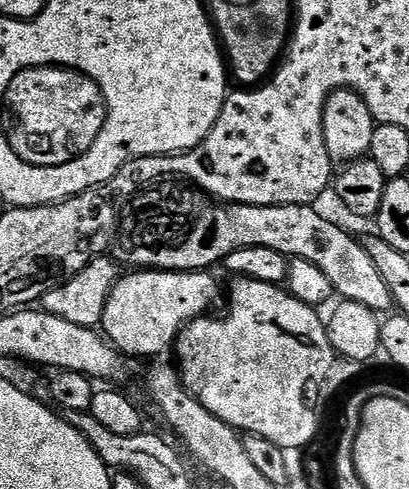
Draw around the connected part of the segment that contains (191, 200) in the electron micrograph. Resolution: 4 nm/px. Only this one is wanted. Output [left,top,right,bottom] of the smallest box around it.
[113,182,393,314]

